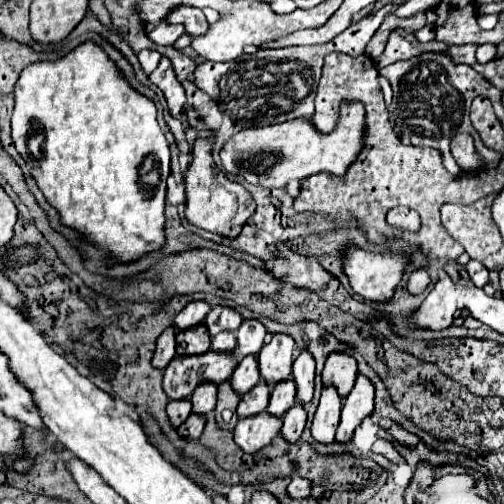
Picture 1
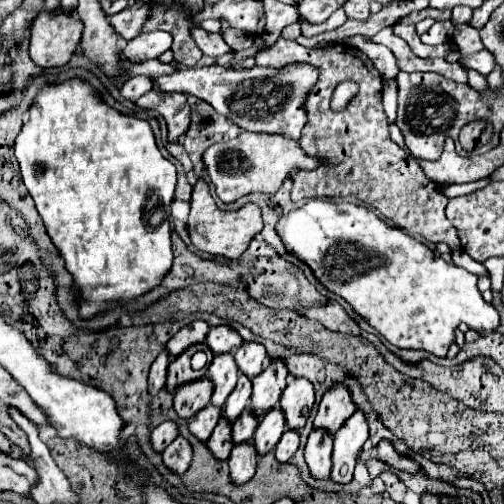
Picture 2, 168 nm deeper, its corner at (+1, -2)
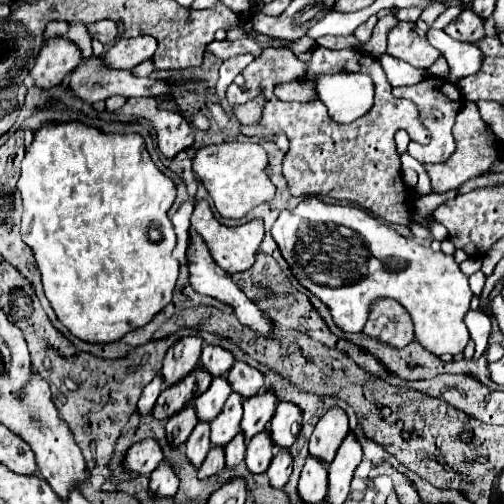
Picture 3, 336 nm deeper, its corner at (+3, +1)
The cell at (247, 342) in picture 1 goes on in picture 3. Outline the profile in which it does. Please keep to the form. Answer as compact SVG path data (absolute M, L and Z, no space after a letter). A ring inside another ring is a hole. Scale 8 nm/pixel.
M237 360L231 366L231 372L227 374L227 380L231 382L233 392L241 394L243 398L249 398L249 396L261 392L263 386L265 386L263 374L257 368L253 368L253 366L249 366L247 362L241 362L241 360Z

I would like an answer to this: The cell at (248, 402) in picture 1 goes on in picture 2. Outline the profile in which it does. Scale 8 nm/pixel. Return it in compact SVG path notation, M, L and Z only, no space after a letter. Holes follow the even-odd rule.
M245 411L245 415L241 415L241 419L237 419L237 423L231 429L231 441L233 445L241 445L241 443L249 443L253 439L253 431L257 427L257 419L253 419L253 415L249 415L249 411Z

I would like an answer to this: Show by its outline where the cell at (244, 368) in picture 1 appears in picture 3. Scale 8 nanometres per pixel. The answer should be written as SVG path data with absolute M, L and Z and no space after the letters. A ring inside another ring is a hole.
M231 394L223 406L223 412L211 422L211 444L213 446L225 446L239 432L239 422L243 416L241 402L243 398Z

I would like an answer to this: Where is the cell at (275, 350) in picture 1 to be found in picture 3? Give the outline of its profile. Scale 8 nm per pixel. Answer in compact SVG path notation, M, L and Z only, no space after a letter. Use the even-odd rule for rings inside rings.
M263 390L259 392L259 396L251 396L251 400L243 400L243 420L241 420L241 432L245 434L245 440L251 440L257 432L261 432L273 412L275 412L275 404L277 404L277 396L273 390Z

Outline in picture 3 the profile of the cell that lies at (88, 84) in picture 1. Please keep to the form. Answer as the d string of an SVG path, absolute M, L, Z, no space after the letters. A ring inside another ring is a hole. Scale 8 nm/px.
M73 120L67 124L45 122L35 130L33 142L27 146L27 152L21 162L21 176L17 182L17 192L21 194L23 206L25 206L23 230L21 230L23 242L33 248L35 260L37 260L37 266L41 272L45 296L49 298L61 324L67 326L73 336L87 340L87 342L119 340L123 334L131 332L133 328L147 324L159 310L163 310L171 302L171 292L175 288L175 280L179 274L179 262L173 258L175 232L173 232L173 224L171 224L167 212L175 202L177 188L175 188L175 182L155 166L155 162L151 160L151 156L145 148L145 140L139 134L109 134L95 126L87 126L79 120Z

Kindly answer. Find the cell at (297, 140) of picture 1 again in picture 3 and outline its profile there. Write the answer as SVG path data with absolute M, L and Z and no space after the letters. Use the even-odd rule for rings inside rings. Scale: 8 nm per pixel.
M221 142L203 146L193 158L193 172L203 180L217 212L223 218L241 218L253 206L263 204L275 196L275 186L267 172L267 152L255 142Z

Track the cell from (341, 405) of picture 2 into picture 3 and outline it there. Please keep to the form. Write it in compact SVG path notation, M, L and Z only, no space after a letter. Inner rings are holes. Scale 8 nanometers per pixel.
M339 406L329 408L313 428L313 434L309 438L309 452L329 464L347 432L349 432L347 414Z

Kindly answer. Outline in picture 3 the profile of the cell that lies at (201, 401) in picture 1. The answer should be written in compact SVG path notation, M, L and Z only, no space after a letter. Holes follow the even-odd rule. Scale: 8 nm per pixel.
M199 422L195 428L193 428L193 432L191 432L191 436L187 438L187 456L189 456L189 460L195 464L195 466L201 466L201 462L203 462L203 458L207 456L207 450L211 448L211 440L207 440L207 436L211 434L209 428L211 424L207 424L207 422Z

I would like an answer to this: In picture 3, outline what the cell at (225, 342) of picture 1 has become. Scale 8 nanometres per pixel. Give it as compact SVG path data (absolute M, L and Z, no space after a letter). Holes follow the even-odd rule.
M217 376L211 382L211 388L207 388L207 392L203 392L203 396L199 396L199 400L195 400L195 410L199 420L213 420L221 410L225 400L231 394L231 386L227 384L225 376Z

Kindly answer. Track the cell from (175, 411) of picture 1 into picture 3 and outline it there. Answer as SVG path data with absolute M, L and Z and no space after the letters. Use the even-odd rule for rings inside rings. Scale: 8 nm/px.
M145 438L133 444L125 456L125 468L137 474L151 474L163 460L163 450L155 438Z

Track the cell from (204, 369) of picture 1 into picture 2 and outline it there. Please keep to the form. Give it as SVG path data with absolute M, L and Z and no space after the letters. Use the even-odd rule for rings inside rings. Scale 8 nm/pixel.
M207 377L197 383L189 383L189 387L181 387L181 391L177 391L175 395L177 415L185 421L193 419L209 403L211 393L213 393L213 385L207 381Z

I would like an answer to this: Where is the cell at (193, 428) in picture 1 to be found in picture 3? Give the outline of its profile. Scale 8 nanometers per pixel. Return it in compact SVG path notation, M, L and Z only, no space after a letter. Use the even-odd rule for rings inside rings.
M163 460L155 468L155 472L151 472L149 490L159 496L175 496L177 486L179 486L179 476L177 476L175 468L171 468L171 464L167 464L167 460Z

